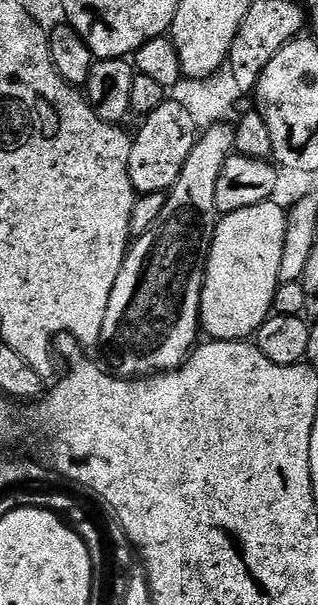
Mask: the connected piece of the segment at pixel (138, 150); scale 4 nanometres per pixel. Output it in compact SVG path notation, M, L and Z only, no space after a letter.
M166 100L155 108L155 112L144 115L141 131L132 135L133 147L129 161L129 175L134 191L142 194L165 194L172 190L179 180L179 172L183 172L183 164L187 164L187 156L191 156L191 148L195 148L199 137L197 122L193 114L181 102Z

